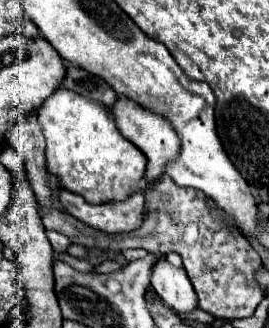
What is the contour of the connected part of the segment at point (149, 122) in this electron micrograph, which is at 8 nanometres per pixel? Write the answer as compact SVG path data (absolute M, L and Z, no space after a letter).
M121 96L121 100L117 100L117 104L113 106L113 114L115 114L115 122L117 122L119 132L147 156L145 180L149 186L155 184L161 176L167 174L167 164L171 164L179 154L181 144L179 144L177 132L173 130L173 126L169 124L167 118L143 108L141 104L137 104L135 100L125 98L125 96Z

